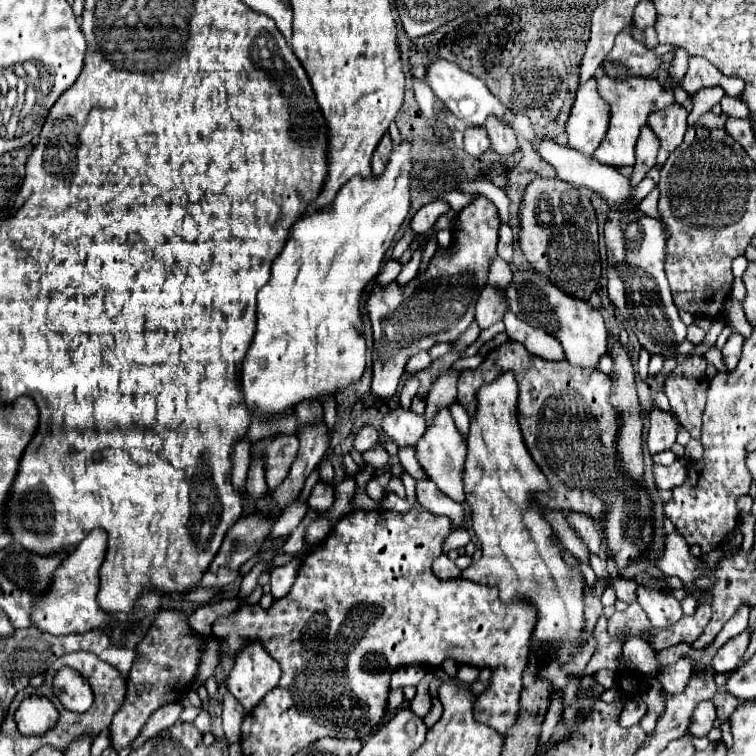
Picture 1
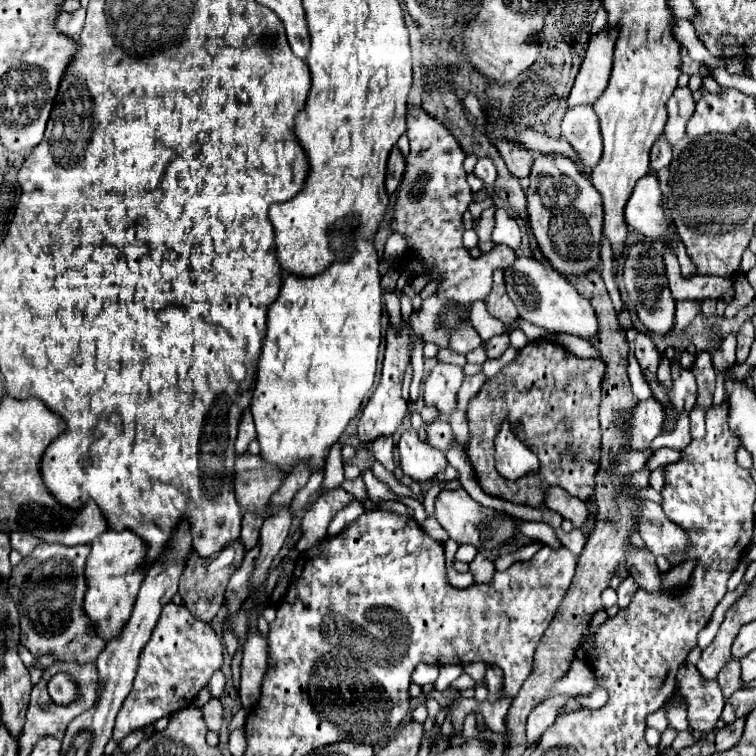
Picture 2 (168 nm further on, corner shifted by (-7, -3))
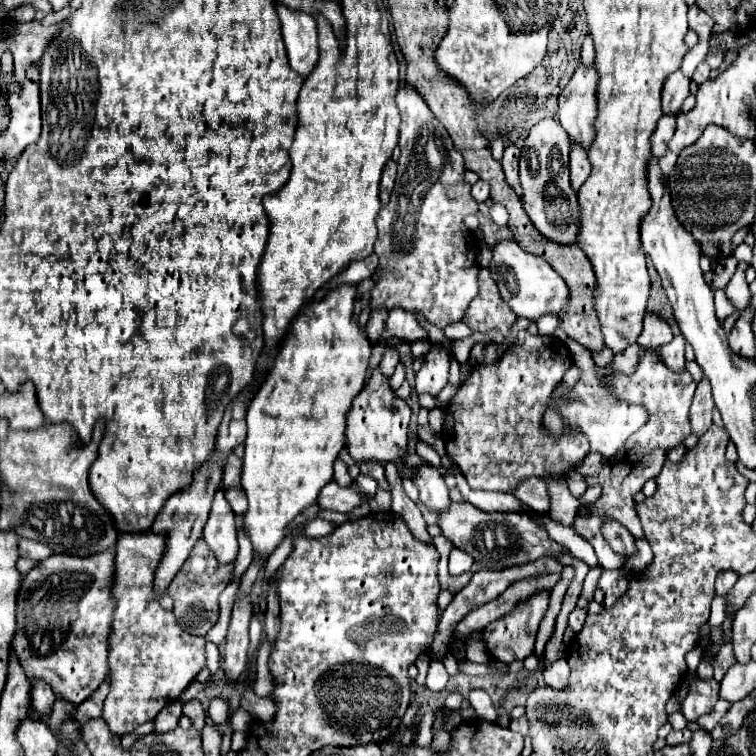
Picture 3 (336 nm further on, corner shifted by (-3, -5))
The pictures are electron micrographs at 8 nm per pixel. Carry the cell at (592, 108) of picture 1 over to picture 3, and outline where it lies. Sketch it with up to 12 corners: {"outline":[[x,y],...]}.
{"outline":[[580,146],[570,152],[572,190],[580,190],[590,174],[588,154]]}

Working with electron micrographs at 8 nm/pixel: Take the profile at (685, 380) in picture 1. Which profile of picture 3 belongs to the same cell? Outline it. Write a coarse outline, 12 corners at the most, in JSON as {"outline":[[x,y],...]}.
{"outline":[[704,378],[690,408],[692,434],[712,426],[712,392]]}

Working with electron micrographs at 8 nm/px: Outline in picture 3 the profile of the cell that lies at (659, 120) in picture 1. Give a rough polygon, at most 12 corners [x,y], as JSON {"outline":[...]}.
{"outline":[[672,72],[662,90],[664,114],[676,116],[688,98],[690,78]]}

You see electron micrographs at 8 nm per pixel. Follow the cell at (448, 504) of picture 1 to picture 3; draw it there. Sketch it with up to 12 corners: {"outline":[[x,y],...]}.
{"outline":[[452,502],[442,534],[482,568],[568,554],[528,514]]}

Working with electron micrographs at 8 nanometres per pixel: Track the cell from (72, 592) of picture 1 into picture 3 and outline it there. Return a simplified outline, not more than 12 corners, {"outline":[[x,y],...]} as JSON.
{"outline":[[166,538],[116,544],[110,692],[130,734],[206,666],[204,638],[160,608]]}

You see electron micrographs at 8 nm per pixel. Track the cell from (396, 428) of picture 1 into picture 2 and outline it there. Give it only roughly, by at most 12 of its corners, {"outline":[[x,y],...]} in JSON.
{"outline":[[416,430],[400,436],[402,472],[420,484],[448,466]]}

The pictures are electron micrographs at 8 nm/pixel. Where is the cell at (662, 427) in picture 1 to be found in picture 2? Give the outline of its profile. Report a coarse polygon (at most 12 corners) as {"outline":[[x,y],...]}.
{"outline":[[640,402],[630,416],[630,448],[650,448],[664,432],[664,406]]}

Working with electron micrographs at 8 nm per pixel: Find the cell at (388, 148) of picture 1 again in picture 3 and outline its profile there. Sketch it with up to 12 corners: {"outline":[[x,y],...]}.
{"outline":[[390,160],[380,180],[380,202],[388,204],[396,178],[396,162]]}

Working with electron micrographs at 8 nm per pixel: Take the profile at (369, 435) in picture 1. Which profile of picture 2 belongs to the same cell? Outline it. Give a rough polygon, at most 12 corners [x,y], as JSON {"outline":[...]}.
{"outline":[[380,436],[372,444],[360,444],[370,450],[384,468],[394,470],[392,438]]}

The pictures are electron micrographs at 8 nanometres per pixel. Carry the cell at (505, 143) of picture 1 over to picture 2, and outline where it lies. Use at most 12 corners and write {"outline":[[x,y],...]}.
{"outline":[[506,138],[494,140],[508,170],[526,178],[532,154]]}

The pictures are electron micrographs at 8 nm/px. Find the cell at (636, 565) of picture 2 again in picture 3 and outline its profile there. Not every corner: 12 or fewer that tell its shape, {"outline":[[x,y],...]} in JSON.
{"outline":[[604,520],[602,536],[616,554],[634,554],[634,538],[620,522]]}

